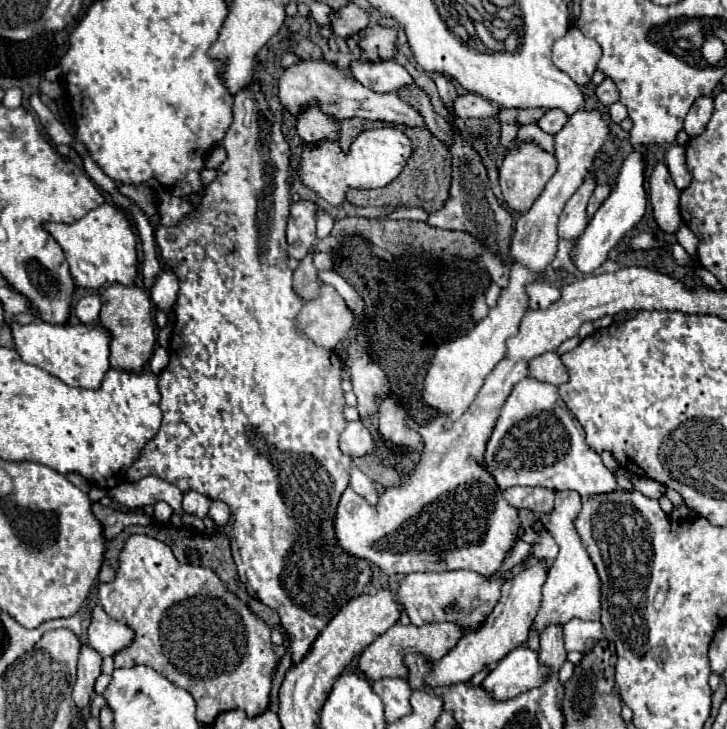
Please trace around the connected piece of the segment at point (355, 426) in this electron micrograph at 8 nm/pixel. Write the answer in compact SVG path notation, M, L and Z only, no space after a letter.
M361 420L347 424L347 428L343 430L343 434L339 438L339 448L341 448L343 454L351 456L353 460L373 452L371 434L369 434L369 430L365 428L365 424Z

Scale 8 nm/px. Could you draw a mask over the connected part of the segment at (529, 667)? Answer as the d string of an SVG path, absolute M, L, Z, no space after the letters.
M517 646L493 666L481 682L481 688L491 696L491 700L505 702L539 686L545 676L547 668L539 664L537 652L527 646Z

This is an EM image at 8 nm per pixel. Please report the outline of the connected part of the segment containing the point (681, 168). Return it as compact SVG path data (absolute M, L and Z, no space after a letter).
M679 144L671 146L671 148L667 150L665 164L667 164L669 172L671 172L671 178L673 178L675 186L677 186L679 190L687 188L689 182L691 182L691 174L689 174L687 164L685 164L685 146L679 146Z

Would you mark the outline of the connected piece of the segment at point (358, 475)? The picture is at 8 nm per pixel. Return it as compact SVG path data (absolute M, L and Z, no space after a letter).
M355 466L351 468L351 482L349 482L349 486L351 486L359 496L363 496L369 506L377 506L379 494L377 494L375 484L373 484L359 468L355 468Z

